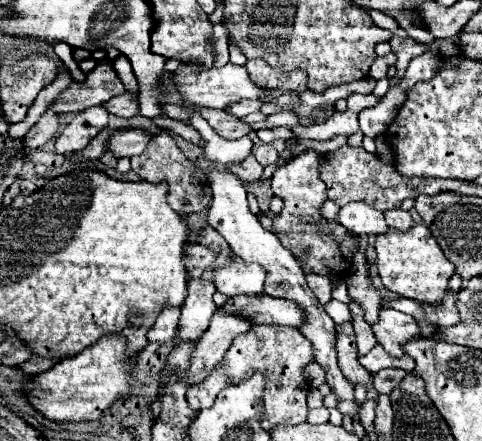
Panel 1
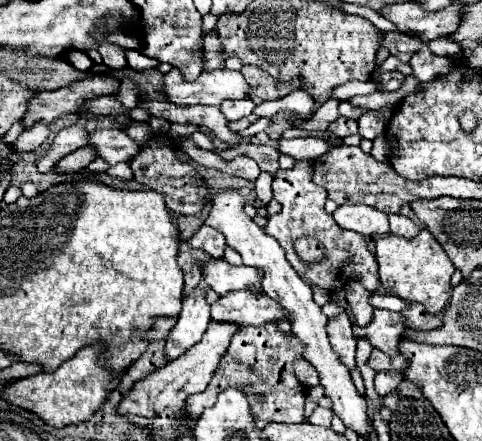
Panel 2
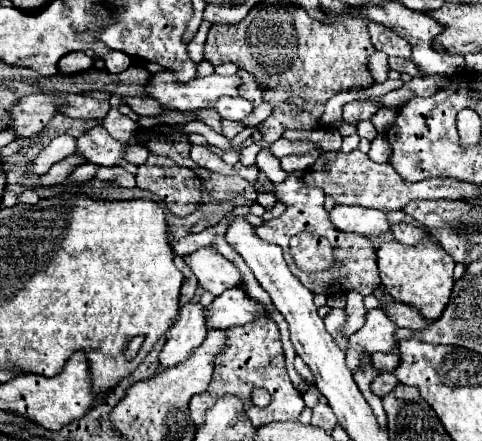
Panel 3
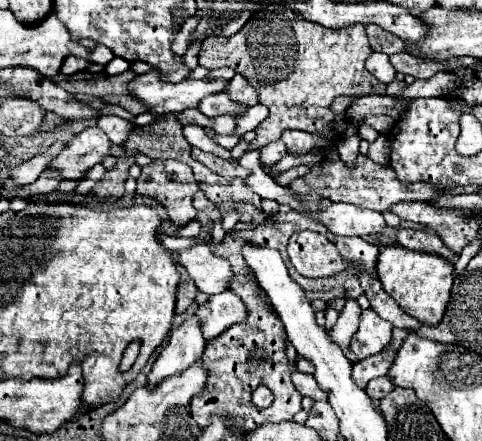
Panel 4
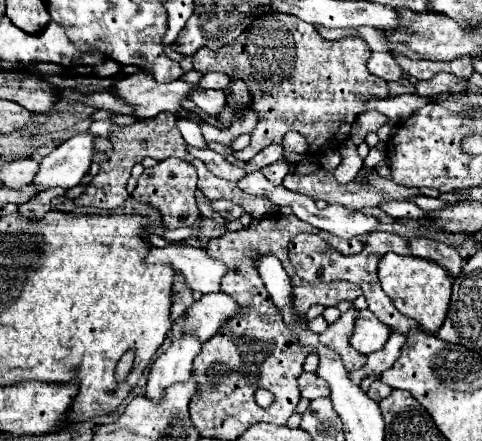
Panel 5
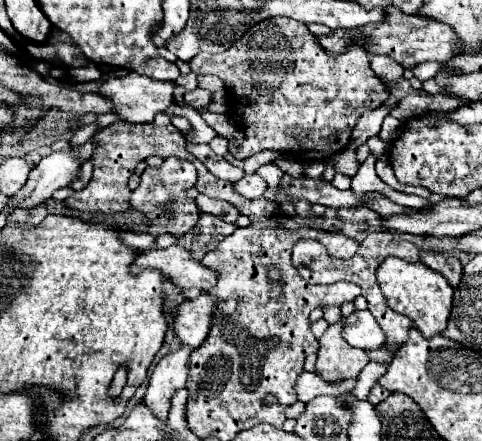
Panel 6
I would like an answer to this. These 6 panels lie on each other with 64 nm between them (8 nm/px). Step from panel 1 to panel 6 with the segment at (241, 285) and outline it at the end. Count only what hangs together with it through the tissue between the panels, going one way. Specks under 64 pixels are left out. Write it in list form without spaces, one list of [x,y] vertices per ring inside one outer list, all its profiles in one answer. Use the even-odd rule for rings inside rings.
[[[170,246],[166,250],[146,250],[144,254],[136,256],[132,262],[132,272],[142,272],[144,268],[160,270],[170,282],[178,288],[200,288],[208,292],[216,284],[216,272],[202,266],[198,260],[190,256],[188,250],[180,246]]]

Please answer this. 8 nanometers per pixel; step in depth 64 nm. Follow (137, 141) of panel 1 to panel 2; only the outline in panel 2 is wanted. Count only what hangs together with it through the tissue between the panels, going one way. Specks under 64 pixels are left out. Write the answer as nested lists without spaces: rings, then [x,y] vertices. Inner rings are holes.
[[[116,128],[90,132],[88,146],[92,146],[96,150],[96,156],[100,156],[108,166],[130,162],[130,158],[138,154],[138,146],[128,138],[128,134]]]

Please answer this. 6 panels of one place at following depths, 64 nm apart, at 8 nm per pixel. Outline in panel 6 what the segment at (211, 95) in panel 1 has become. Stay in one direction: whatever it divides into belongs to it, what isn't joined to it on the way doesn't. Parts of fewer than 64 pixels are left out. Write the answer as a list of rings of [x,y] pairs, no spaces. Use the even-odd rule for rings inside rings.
[[[128,72],[126,76],[112,76],[106,82],[102,82],[102,86],[96,90],[96,94],[100,96],[108,96],[108,100],[112,100],[114,108],[112,112],[116,116],[120,116],[124,122],[130,124],[148,124],[154,120],[154,116],[162,110],[166,110],[170,104],[174,104],[174,82],[158,82],[152,80],[150,76],[140,76],[136,72]]]

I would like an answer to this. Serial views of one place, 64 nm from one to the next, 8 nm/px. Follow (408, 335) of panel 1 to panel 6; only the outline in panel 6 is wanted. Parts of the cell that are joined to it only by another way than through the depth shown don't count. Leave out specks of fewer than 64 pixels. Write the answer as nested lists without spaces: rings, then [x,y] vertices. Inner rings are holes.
[[[354,310],[344,318],[344,340],[362,350],[378,350],[384,344],[384,332],[370,310]]]

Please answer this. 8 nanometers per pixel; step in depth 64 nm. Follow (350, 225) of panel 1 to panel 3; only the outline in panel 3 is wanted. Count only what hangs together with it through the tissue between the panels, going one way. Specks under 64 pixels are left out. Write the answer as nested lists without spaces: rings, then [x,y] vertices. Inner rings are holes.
[[[336,204],[328,214],[330,214],[332,226],[340,232],[356,232],[366,238],[374,238],[390,230],[386,214],[380,210]]]

